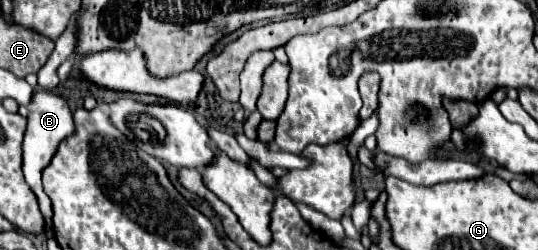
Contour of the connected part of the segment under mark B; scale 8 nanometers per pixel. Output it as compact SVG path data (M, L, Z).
M53 90L33 92L27 108L29 108L29 114L27 114L27 132L25 132L25 140L23 140L23 174L25 174L25 182L29 184L29 188L35 192L35 196L39 200L39 208L41 208L41 214L45 216L45 222L49 224L53 212L51 212L49 196L43 192L43 186L41 186L41 172L51 162L53 154L57 152L59 142L63 138L67 138L69 134L73 134L73 118L71 118L67 100L61 98L61 94L57 94Z

